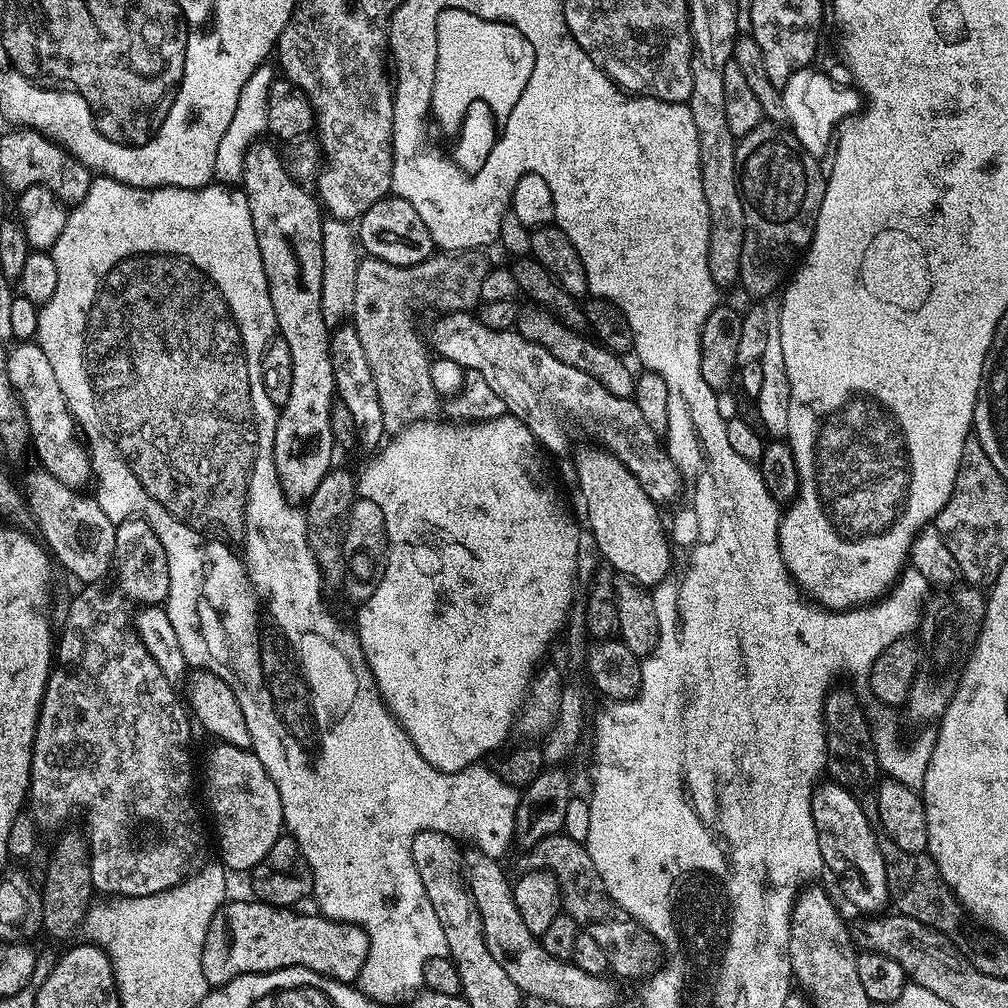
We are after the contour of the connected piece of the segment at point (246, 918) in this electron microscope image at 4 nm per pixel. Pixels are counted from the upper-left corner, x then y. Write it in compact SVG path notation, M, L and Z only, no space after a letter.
M229 899L214 914L206 930L206 942L202 946L202 974L210 986L219 986L251 972L273 972L283 968L305 968L320 976L329 976L343 984L355 985L358 974L368 957L368 936L356 924L344 924L326 916L303 916L292 912L291 907L277 906L259 899Z

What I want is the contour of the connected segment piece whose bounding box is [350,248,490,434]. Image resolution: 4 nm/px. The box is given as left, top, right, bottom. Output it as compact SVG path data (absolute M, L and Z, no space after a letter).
M467 248L461 252L436 250L422 262L409 268L394 266L390 262L382 262L375 258L359 261L350 323L362 342L366 362L370 362L370 374L374 374L374 386L378 389L378 406L382 406L385 433L398 433L415 420L427 420L437 415L438 395L430 378L430 348L425 337L416 333L416 326L412 322L412 300L433 304L434 307L440 308L436 310L441 313L467 312L475 309L481 303L482 282L490 267L490 261L484 255L483 251L474 248Z

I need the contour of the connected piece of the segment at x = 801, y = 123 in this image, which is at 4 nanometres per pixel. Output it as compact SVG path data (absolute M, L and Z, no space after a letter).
M807 67L800 71L796 71L782 90L785 117L789 120L789 123L791 120L793 124L791 124L790 130L795 134L798 140L802 142L803 148L810 155L817 158L827 155L837 125L846 120L849 116L855 115L862 106L862 97L855 87L840 87L844 86L838 85L819 69Z

